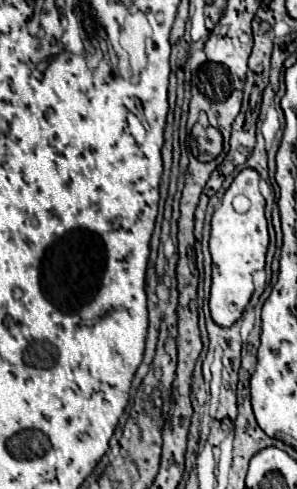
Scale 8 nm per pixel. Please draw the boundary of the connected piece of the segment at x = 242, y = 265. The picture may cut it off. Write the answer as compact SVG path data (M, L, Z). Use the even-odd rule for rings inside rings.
M247 167L239 171L233 179L231 187L225 191L223 205L213 213L211 219L211 239L209 251L213 257L213 285L211 285L211 317L221 327L231 327L247 307L253 295L253 273L265 267L265 253L269 246L269 233L267 233L267 219L265 219L265 199L259 193L261 175ZM237 195L247 195L249 209L239 213L233 207L233 199Z

